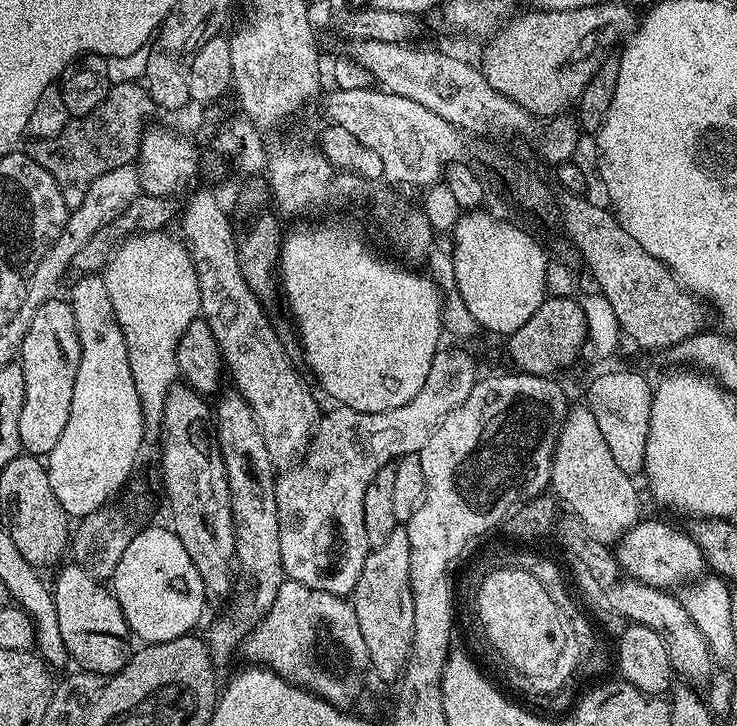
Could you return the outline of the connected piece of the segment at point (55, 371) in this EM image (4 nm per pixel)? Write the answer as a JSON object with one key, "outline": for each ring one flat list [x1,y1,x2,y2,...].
{"outline":[[50,299,32,312,32,321,27,334,24,335,22,350,18,357,26,382,22,418,18,418,20,447,27,455,37,458,47,457,48,453,54,450,54,446,58,446,58,438,62,438,62,430,66,430,66,418,70,418,70,402,74,402,74,378,78,378,78,362,80,361,78,326,74,322,74,310,71,303,67,299,60,299]]}

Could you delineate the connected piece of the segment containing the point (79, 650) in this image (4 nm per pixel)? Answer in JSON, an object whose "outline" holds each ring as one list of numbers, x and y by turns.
{"outline":[[68,562,59,569,56,585,50,591,58,614,58,630,69,657,77,660,86,672,96,672,105,678,115,676,126,666,130,655,130,633,122,606,99,579,86,571,81,564]]}

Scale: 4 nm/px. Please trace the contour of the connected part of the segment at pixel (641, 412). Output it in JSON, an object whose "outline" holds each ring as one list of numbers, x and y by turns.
{"outline":[[632,370,604,372,594,377,586,390,585,405,598,423,614,462,623,473,631,476,639,475,644,469,653,391,651,382,649,384,640,373]]}

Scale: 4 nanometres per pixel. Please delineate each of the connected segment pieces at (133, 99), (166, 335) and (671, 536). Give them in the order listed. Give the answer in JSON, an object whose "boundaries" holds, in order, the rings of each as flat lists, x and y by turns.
{"boundaries":[[[143,83,113,84,103,102,90,114,69,119,62,134,54,138,29,139,26,151,42,170,56,179,62,198,71,210,82,204,91,183,99,175,132,164,139,157,144,119,151,112,154,112,152,96]],[[164,230,140,232,136,236,130,236,112,253,112,256,114,262,108,262,108,265,116,266,116,262,124,262,122,264,124,270,118,278,110,278,112,274,116,274,112,272,111,267,110,270,102,270,106,282,106,294,110,294,110,306,114,306,116,321,124,335,134,386,142,402,144,441,147,445,154,446,159,443,164,426,166,398,171,394,178,380,176,347,186,326,190,326,190,322,194,322,201,315,198,274,188,245,168,230,166,230,166,238,164,238]],[[637,520,635,526,626,530,626,534,620,537,615,553,616,560,622,570,626,570,626,574,638,578,638,582,646,582,650,586,665,590,675,589,699,577,706,568,705,554,692,541,691,535,687,531,679,532,660,520]]]}

